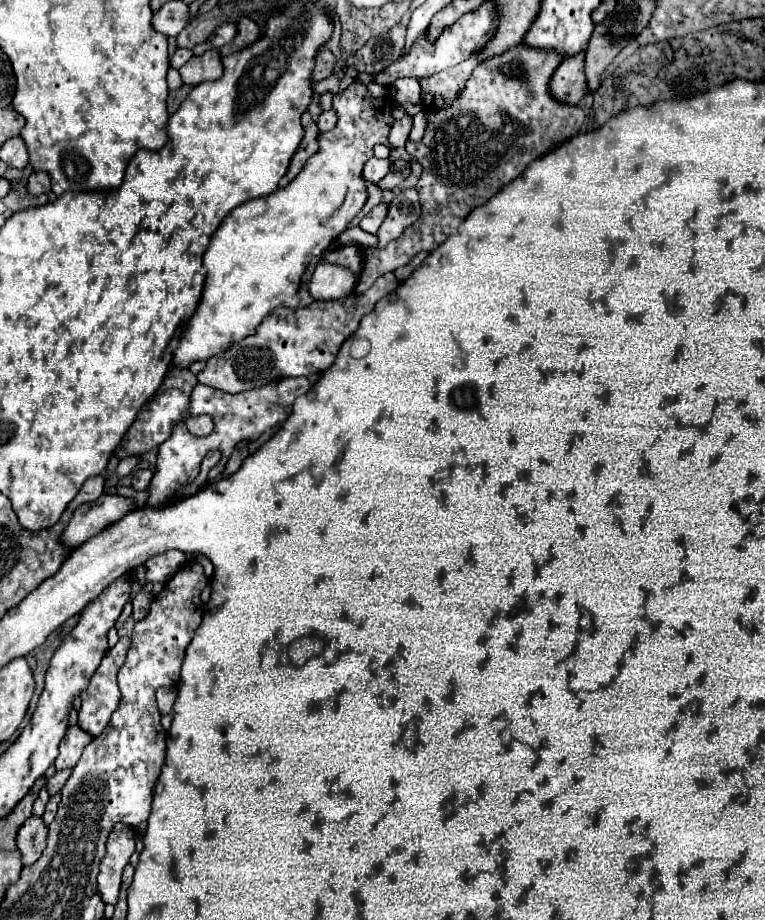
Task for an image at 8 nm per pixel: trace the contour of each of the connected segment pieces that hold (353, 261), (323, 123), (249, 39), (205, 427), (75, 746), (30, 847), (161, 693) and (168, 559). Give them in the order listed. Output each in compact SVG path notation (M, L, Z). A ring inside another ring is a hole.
M348 244L348 246L340 246L340 248L336 248L336 250L326 252L326 254L324 254L324 260L330 262L330 264L346 266L346 268L350 268L354 274L358 274L358 272L360 272L360 266L362 266L362 264L360 264L360 262L362 262L362 258L360 258L360 250L354 248L352 244Z
M332 109L330 111L324 111L321 114L317 122L317 125L319 127L320 132L326 132L334 128L336 122L337 122L337 116L334 110Z
M250 18L238 20L238 22L236 22L236 28L238 28L238 36L236 36L230 44L226 44L226 46L220 48L220 56L226 56L226 54L236 52L236 50L242 50L242 48L254 44L254 40L260 38L260 28L258 28L256 22L250 20Z
M196 416L196 418L188 418L186 426L188 426L190 434L206 436L212 430L212 420L210 420L210 416Z
M70 726L66 730L66 736L62 738L62 744L58 746L58 758L56 758L56 770L64 770L64 768L72 768L76 766L84 746L92 740L92 736L88 732L82 732L82 728L78 726Z
M30 816L26 824L22 824L16 836L16 844L18 850L22 852L24 866L30 866L40 858L40 854L46 848L46 836L48 836L48 828L40 816Z
M164 686L164 688L160 688L160 690L156 692L160 714L170 714L170 712L172 712L172 706L174 706L176 696L178 696L176 688L168 688L168 686Z
M168 550L164 554L156 554L146 560L146 582L162 582L166 584L178 568L186 562L184 552L180 550Z

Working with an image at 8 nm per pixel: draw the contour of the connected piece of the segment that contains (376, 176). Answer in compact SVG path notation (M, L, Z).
M372 158L366 166L364 166L364 180L368 182L380 182L390 170L390 160L380 160L380 158Z

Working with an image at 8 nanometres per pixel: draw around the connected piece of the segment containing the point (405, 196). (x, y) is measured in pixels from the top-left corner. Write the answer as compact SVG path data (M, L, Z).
M416 188L400 190L388 204L388 216L376 234L378 246L384 248L388 242L396 240L404 232L404 228L412 226L418 220L418 216L420 216L420 202Z

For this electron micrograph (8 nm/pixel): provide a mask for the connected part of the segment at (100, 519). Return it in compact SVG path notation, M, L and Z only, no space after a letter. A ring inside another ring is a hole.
M102 494L98 500L90 504L82 504L82 508L74 512L70 524L66 526L66 532L62 534L62 544L66 544L66 548L70 550L78 548L86 540L102 532L106 526L126 516L130 508L132 508L132 500L116 494Z

